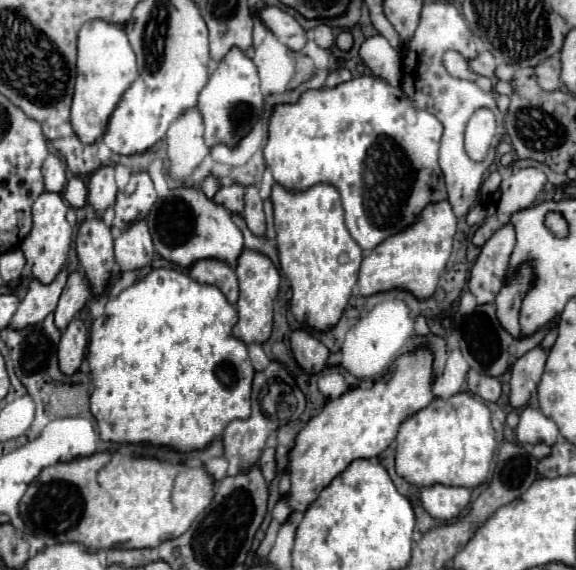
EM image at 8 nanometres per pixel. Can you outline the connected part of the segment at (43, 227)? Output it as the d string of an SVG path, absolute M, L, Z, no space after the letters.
M45 191L33 203L33 227L21 247L23 247L25 259L27 259L27 265L31 267L33 277L41 283L51 283L67 261L71 239L73 239L73 227L67 223L65 215L67 215L67 205L59 193Z

